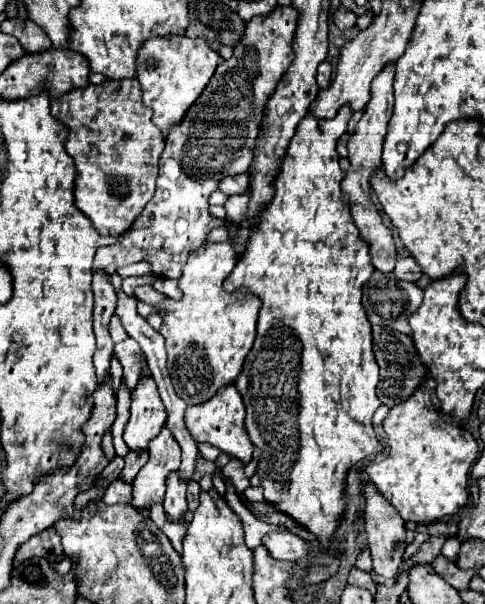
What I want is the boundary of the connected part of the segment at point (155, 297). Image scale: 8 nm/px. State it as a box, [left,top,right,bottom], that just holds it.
[133,286,165,304]

